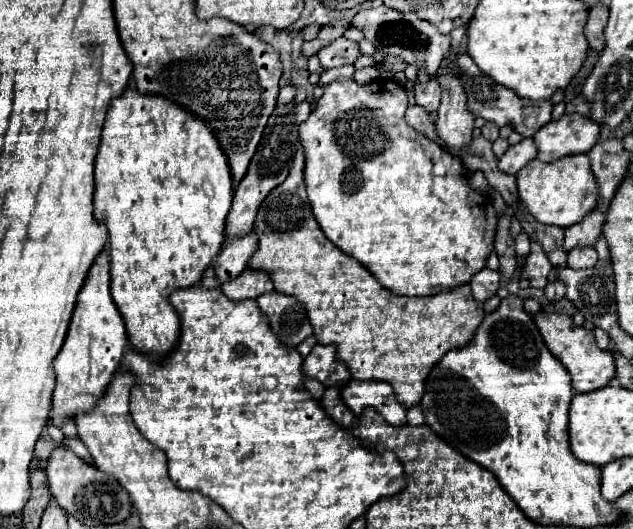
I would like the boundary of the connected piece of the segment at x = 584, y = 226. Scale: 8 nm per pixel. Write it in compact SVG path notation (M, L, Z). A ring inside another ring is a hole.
M593 210L581 222L577 222L577 226L565 228L565 236L563 236L565 250L571 250L575 246L589 246L589 244L593 246L595 240L601 236L603 220L605 220L603 212Z

